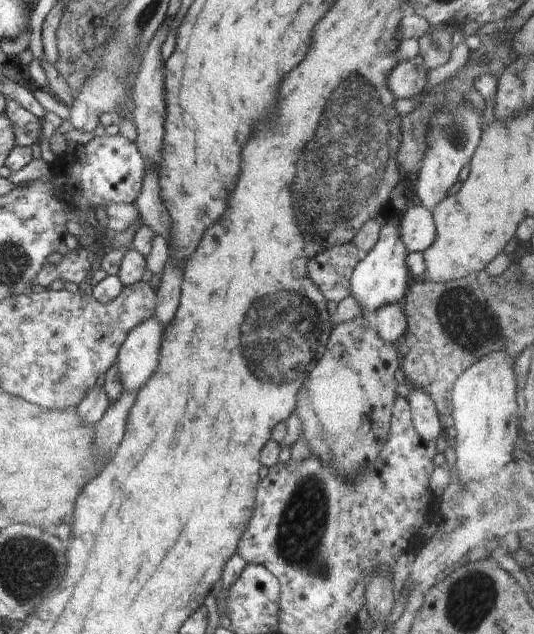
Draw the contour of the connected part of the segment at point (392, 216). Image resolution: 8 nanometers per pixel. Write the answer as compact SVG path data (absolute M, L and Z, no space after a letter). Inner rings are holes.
M394 210L389 212L382 219L382 226L376 245L365 254L364 259L356 265L352 277L350 277L350 295L356 299L356 303L362 305L364 314L374 313L374 311L404 300L407 287L413 278L406 265L406 247L402 243L401 222Z

